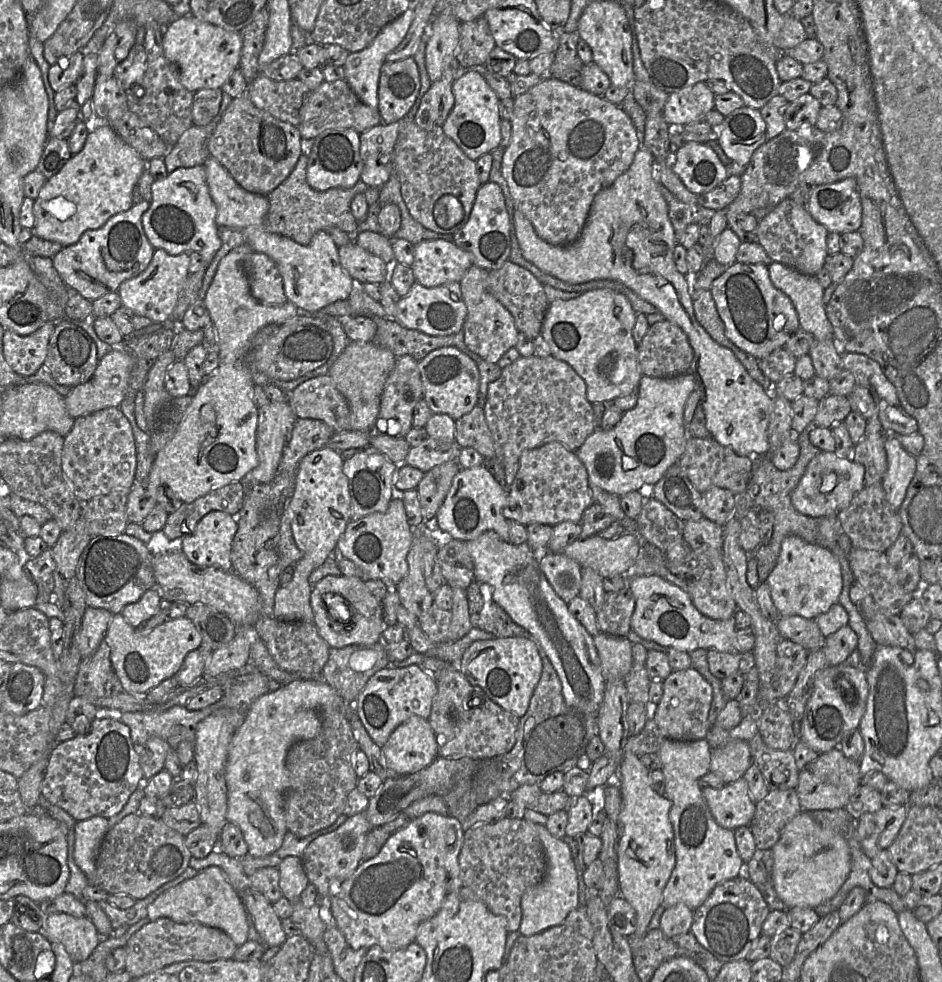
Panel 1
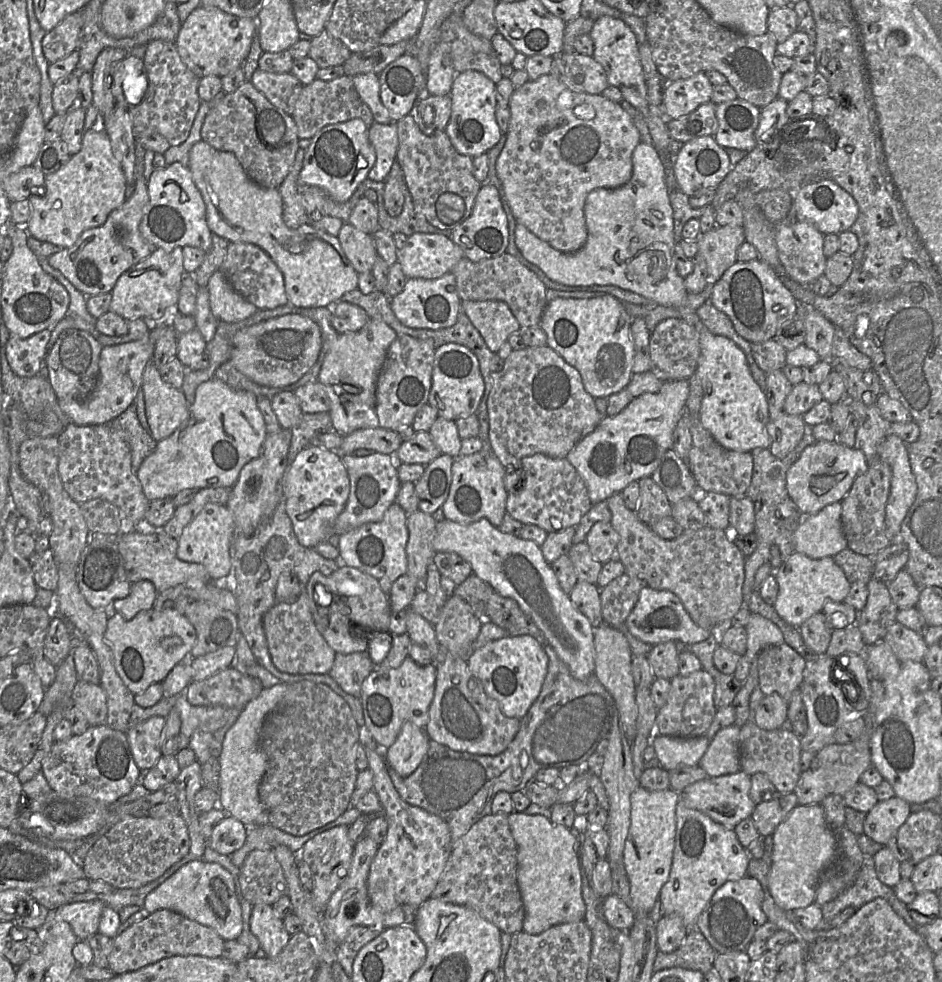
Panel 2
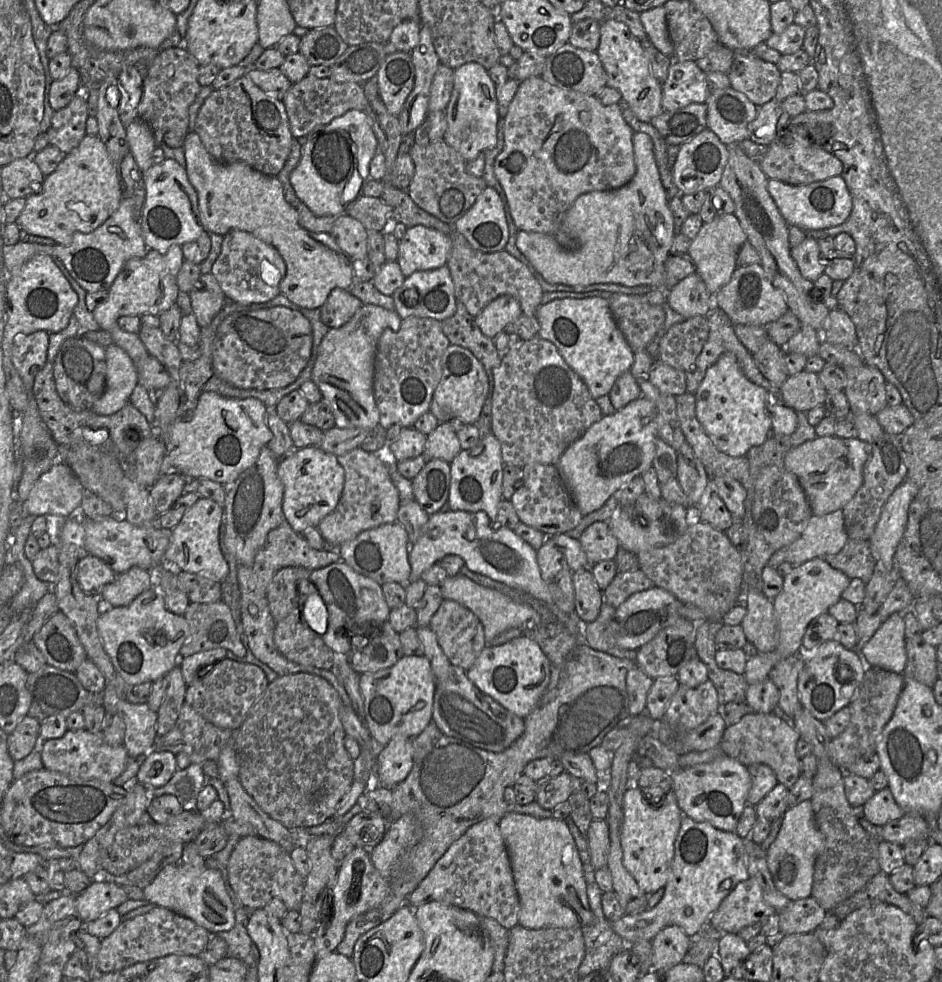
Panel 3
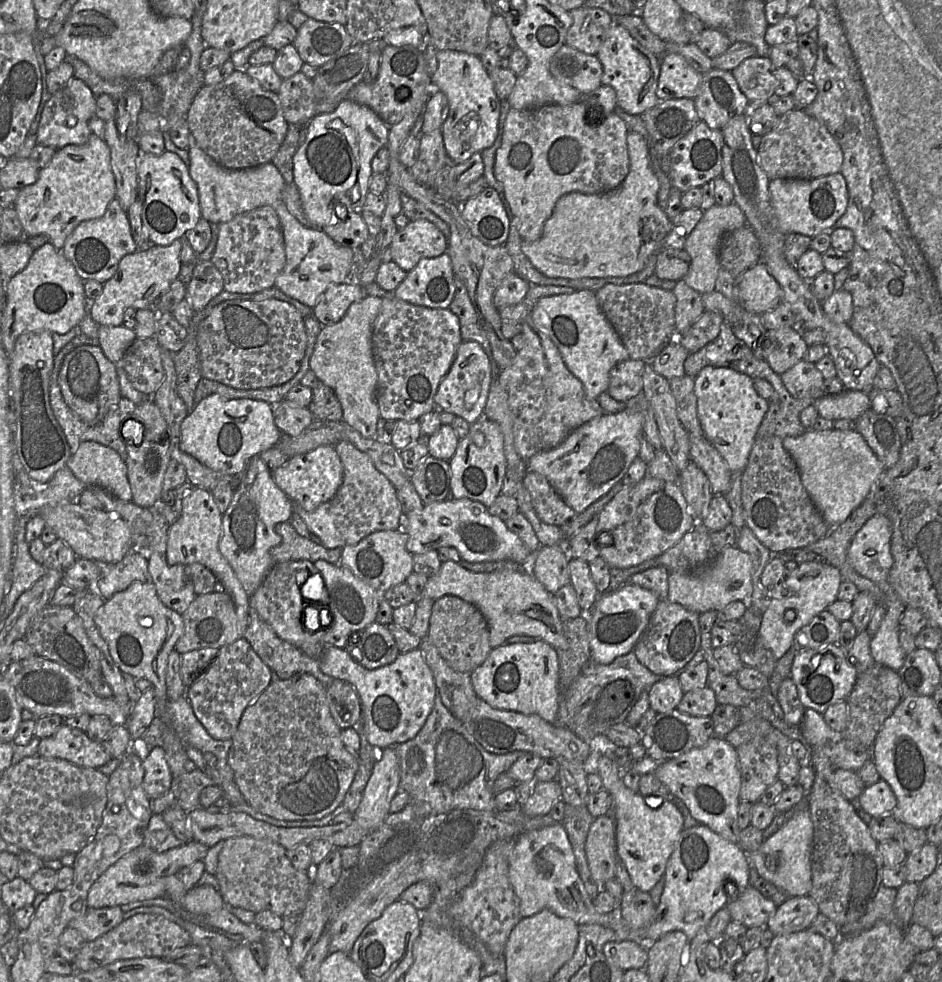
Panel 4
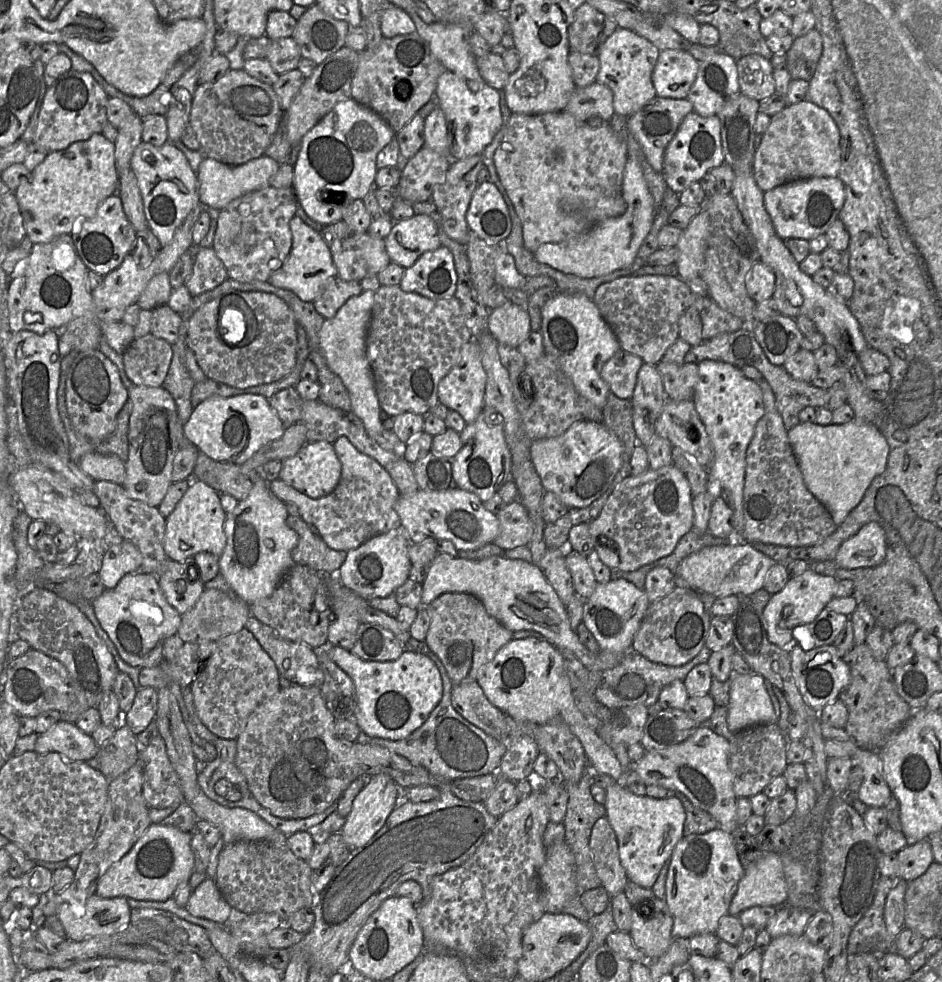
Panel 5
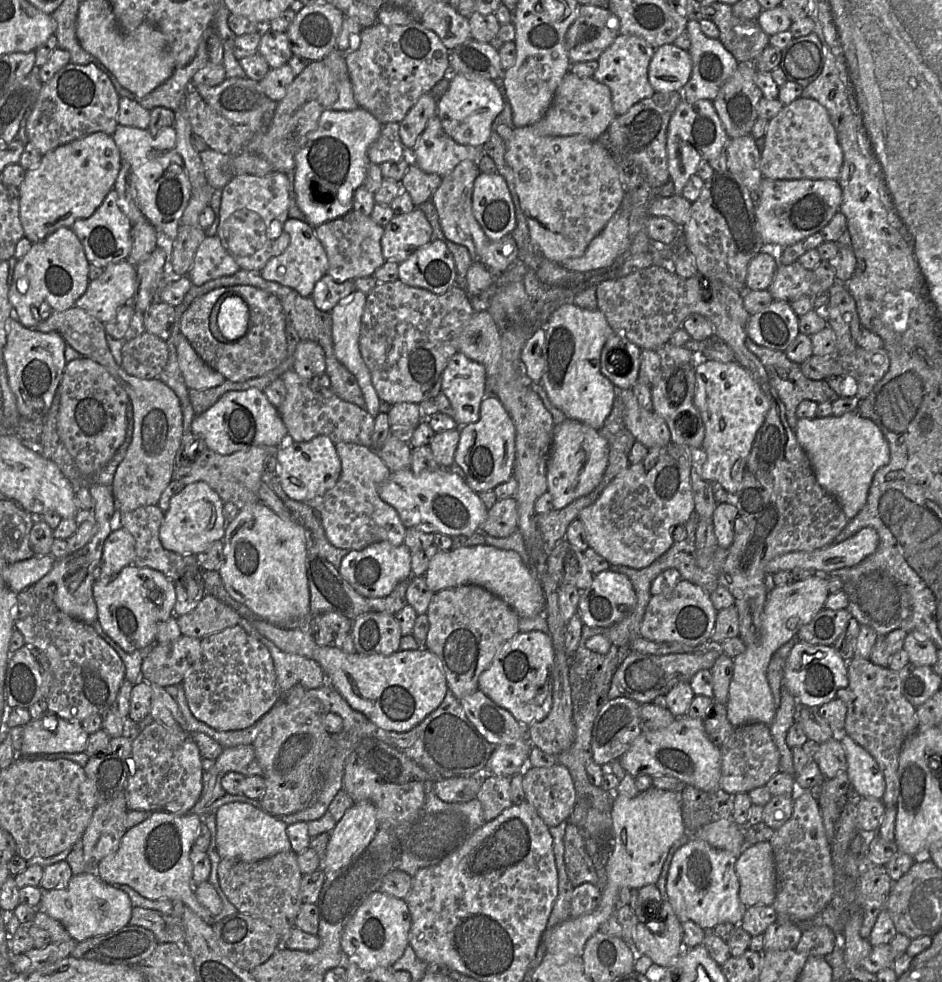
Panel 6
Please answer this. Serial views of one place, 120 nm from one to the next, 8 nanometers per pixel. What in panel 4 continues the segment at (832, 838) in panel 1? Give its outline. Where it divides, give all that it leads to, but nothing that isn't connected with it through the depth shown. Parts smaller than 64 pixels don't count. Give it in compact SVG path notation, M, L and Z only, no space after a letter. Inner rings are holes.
M809 806L797 810L794 815L761 846L747 855L749 867L756 868L761 877L783 889L790 897L809 894L812 887L811 854L814 828Z

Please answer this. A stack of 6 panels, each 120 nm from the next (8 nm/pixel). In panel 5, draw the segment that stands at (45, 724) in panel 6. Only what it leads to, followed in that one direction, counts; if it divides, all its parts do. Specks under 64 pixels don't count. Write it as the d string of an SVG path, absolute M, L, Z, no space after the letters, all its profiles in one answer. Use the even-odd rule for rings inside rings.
M60 720L39 734L34 751L39 754L55 752L67 760L86 762L96 757L99 746L90 734L80 730L75 723Z

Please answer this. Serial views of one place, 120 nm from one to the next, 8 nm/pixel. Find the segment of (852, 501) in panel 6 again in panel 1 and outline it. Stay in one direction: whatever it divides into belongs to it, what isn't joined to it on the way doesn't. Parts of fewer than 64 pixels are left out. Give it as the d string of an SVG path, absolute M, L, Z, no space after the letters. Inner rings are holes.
M820 451L808 464L798 485L791 494L794 508L801 514L813 518L838 515L846 509L854 496L865 486L865 467L850 456L836 452Z

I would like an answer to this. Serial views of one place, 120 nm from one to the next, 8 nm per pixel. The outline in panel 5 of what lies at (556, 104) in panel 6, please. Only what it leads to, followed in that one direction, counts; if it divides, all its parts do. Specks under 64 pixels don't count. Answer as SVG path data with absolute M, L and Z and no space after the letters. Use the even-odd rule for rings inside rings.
M596 81L586 87L576 87L564 111L578 122L588 122L588 119L610 122L614 114L613 93Z

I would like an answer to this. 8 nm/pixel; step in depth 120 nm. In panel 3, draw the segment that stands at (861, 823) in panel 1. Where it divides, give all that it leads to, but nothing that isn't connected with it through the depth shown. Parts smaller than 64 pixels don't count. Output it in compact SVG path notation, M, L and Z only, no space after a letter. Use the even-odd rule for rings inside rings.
M889 787L875 792L864 804L863 810L864 818L881 827L889 821L899 819L906 814L894 800Z

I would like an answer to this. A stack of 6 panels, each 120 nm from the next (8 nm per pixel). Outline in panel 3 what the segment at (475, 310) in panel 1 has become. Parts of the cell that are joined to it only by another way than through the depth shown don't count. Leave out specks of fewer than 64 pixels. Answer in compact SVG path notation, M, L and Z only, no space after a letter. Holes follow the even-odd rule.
M500 295L489 302L482 311L474 317L482 333L494 339L505 331L509 323L523 314L517 299L511 295Z

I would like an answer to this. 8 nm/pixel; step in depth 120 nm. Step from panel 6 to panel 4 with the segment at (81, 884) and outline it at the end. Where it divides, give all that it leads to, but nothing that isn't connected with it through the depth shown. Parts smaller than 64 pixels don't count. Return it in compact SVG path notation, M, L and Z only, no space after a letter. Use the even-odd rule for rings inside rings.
M121 907L87 909L80 917L69 923L86 941L92 941L109 932L123 921Z

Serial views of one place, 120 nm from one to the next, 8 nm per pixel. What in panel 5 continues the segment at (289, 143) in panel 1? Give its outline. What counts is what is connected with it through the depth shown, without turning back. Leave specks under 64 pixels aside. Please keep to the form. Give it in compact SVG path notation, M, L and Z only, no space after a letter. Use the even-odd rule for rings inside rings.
M230 69L219 80L197 86L189 125L206 157L228 165L241 165L264 155L283 115L272 85L251 77L244 69Z

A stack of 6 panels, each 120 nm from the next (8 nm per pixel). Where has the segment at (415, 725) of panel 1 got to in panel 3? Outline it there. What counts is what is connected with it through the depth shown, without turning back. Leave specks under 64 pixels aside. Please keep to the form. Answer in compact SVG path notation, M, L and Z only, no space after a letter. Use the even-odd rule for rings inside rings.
M397 735L377 755L375 775L379 785L392 789L407 778L413 767L413 738Z

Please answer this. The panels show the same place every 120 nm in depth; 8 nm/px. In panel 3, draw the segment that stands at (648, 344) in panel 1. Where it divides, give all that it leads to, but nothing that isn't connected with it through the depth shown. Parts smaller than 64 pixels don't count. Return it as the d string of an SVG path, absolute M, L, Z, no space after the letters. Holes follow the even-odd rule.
M694 316L676 323L662 337L655 360L687 372L701 353L708 335L706 316Z

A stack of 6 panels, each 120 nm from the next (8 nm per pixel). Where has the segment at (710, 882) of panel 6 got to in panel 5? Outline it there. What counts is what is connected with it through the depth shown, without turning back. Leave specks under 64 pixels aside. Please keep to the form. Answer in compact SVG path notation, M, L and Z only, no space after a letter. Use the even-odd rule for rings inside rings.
M716 828L704 834L684 836L673 850L666 877L665 901L673 917L672 937L688 939L697 934L715 933L720 918L728 914L744 870L731 833Z

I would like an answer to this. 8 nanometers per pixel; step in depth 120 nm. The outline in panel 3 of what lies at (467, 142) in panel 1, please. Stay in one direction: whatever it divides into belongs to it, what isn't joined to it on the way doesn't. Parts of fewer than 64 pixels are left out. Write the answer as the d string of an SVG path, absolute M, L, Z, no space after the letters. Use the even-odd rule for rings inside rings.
M465 63L453 71L453 89L445 109L447 128L444 141L466 161L472 161L497 141L497 99L495 85L482 65Z

